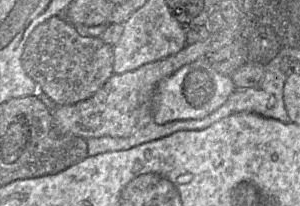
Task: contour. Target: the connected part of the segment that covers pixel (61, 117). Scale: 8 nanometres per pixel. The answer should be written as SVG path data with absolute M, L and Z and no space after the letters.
M210 38L186 45L177 54L145 64L136 70L113 74L90 98L71 105L59 105L53 112L54 125L60 134L86 138L129 137L153 122L154 94L159 83L183 66L211 54Z

